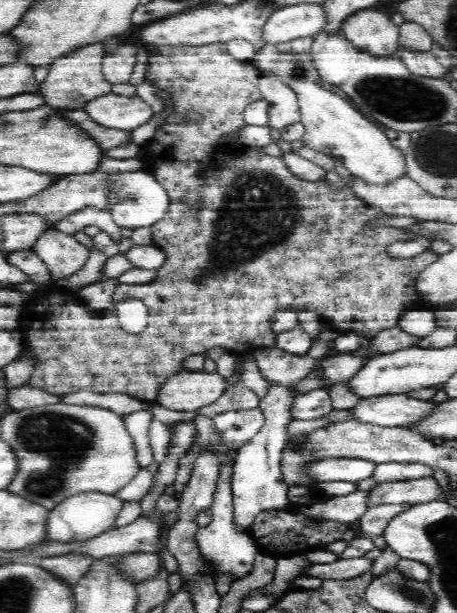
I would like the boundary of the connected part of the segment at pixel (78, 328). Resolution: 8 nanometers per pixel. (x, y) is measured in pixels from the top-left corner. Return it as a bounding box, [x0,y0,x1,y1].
[19,42,439,402]

